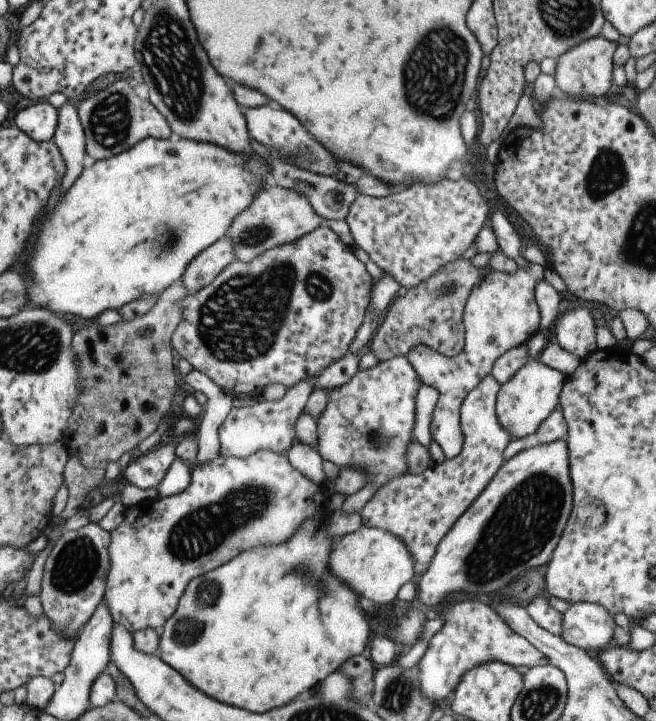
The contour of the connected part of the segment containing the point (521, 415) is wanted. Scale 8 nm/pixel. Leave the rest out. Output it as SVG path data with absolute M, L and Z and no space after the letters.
M531 358L523 368L519 368L507 382L499 386L495 400L495 416L511 439L535 434L539 424L551 414L553 409L558 408L559 392L565 378L566 375L549 368L539 359Z

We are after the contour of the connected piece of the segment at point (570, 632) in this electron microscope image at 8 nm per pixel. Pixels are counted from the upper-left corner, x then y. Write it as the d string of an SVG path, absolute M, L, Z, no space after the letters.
M577 602L562 614L559 636L567 644L594 654L613 642L614 618L599 604Z

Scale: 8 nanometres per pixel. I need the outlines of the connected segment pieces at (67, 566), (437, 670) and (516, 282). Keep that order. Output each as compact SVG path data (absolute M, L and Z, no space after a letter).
M88 522L77 530L61 533L45 564L40 580L39 602L55 632L73 638L89 620L104 595L105 579L109 570L109 532L97 523Z
M462 598L453 604L445 602L437 616L443 619L442 626L431 636L416 665L419 668L418 688L421 696L437 705L447 705L463 672L475 668L477 664L497 661L515 668L547 665L547 658L533 644L513 632L489 605L474 598Z
M519 261L514 272L509 274L500 271L488 272L481 276L481 280L477 280L477 284L473 284L462 310L464 343L463 350L459 355L447 358L423 345L411 348L406 353L405 358L411 364L413 372L417 374L417 380L420 380L422 385L435 388L438 392L438 399L436 400L433 414L431 414L430 435L441 448L443 460L453 460L461 452L463 434L459 424L459 408L469 390L475 388L479 384L479 380L483 380L485 376L489 375L493 362L503 352L507 352L507 350L511 350L515 346L526 344L529 338L538 330L540 316L534 298L534 290L535 284L539 280L543 280L544 267L531 262L527 262L527 266L522 266Z

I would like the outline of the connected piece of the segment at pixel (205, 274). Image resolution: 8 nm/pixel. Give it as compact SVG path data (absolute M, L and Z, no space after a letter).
M225 235L197 254L187 264L179 281L183 282L188 293L196 293L199 288L211 282L234 258L233 244Z

